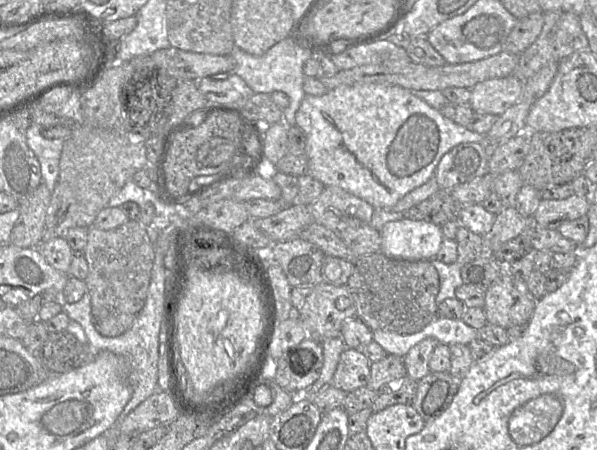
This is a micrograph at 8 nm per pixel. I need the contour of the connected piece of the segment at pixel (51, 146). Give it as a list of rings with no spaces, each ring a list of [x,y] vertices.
[[[31,123],[24,132],[28,147],[32,150],[39,161],[42,182],[47,186],[49,191],[53,192],[59,176],[59,161],[65,139],[46,139],[41,134],[41,127],[36,123]]]

